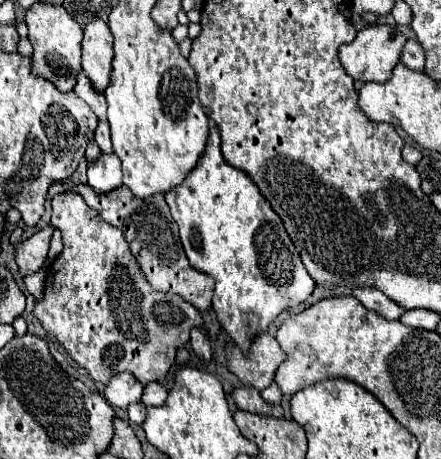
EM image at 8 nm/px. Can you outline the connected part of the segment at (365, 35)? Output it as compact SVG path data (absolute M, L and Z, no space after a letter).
M373 24L373 26L367 26L367 28L359 30L353 42L341 46L339 60L345 66L345 70L349 74L353 74L355 80L361 80L361 82L387 82L391 78L391 70L399 62L401 48L403 48L405 40L407 38L401 32L397 32L393 26Z

